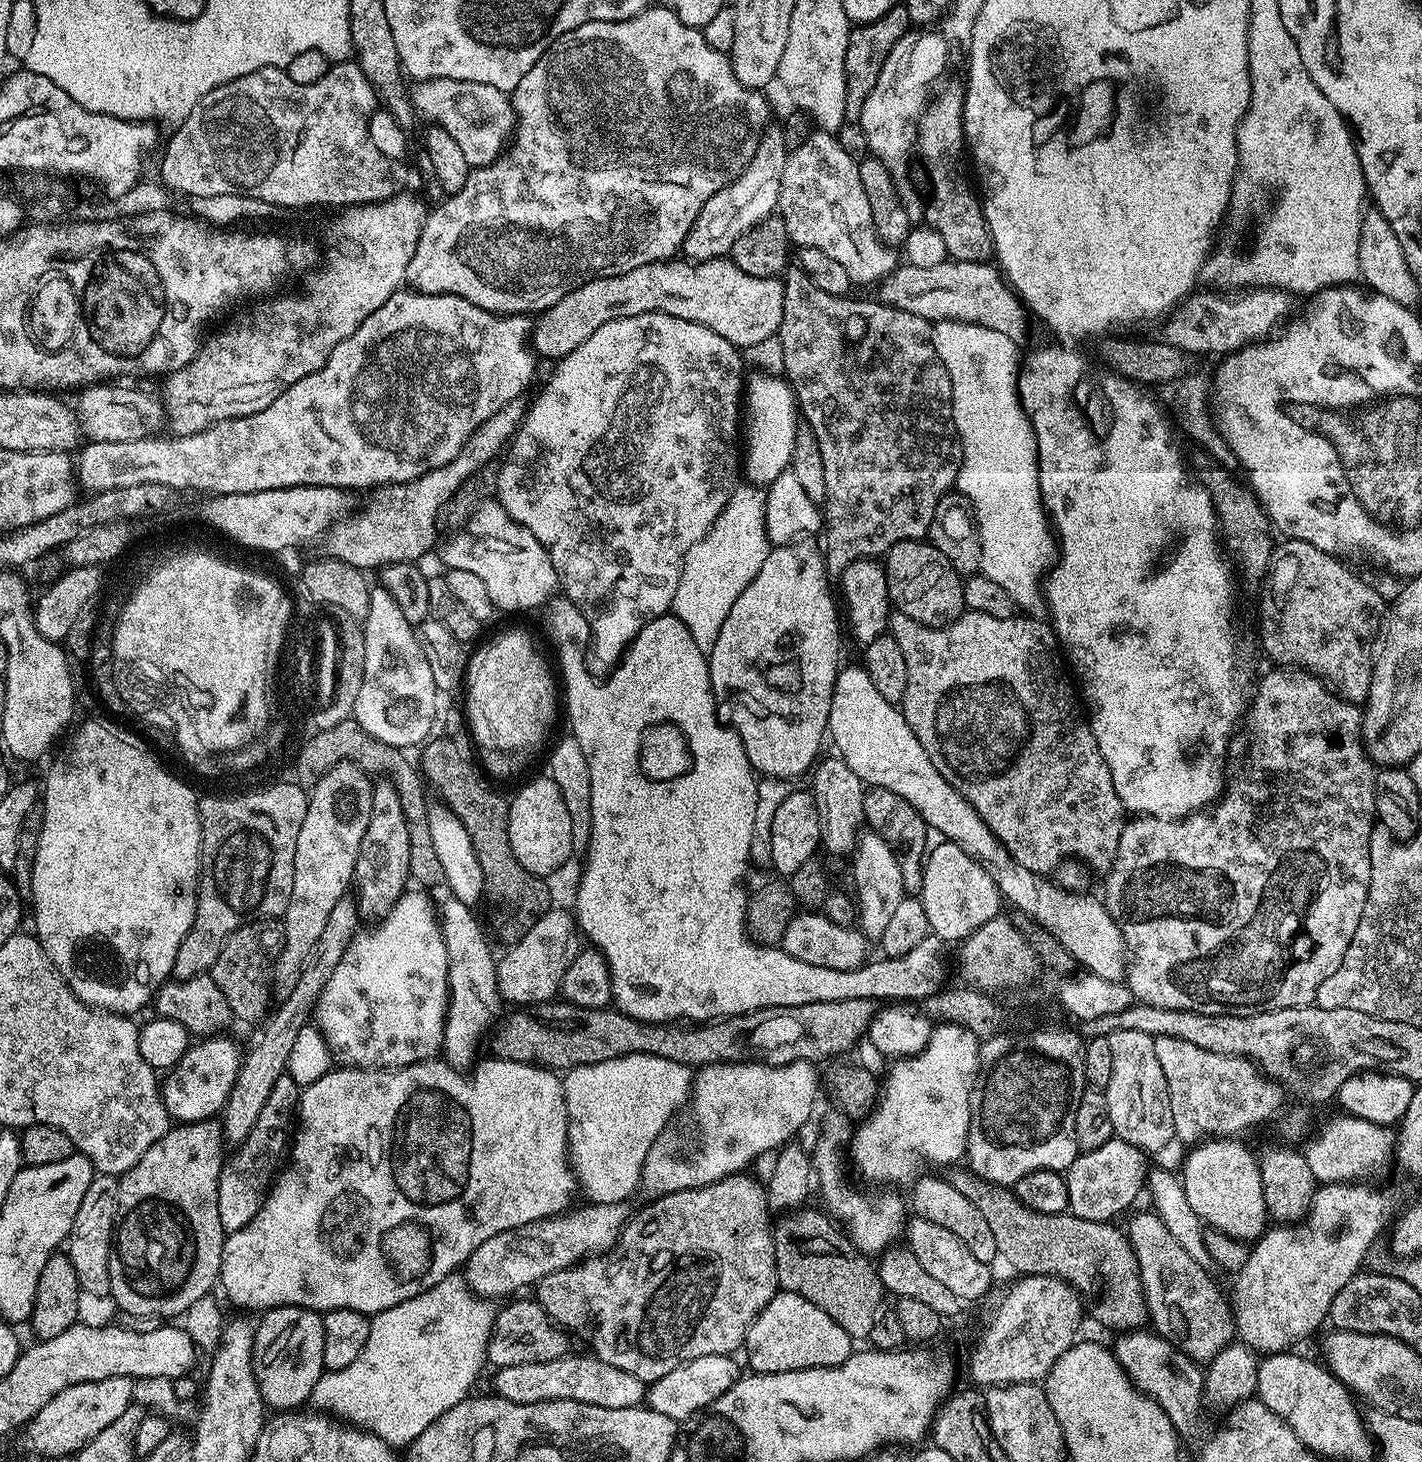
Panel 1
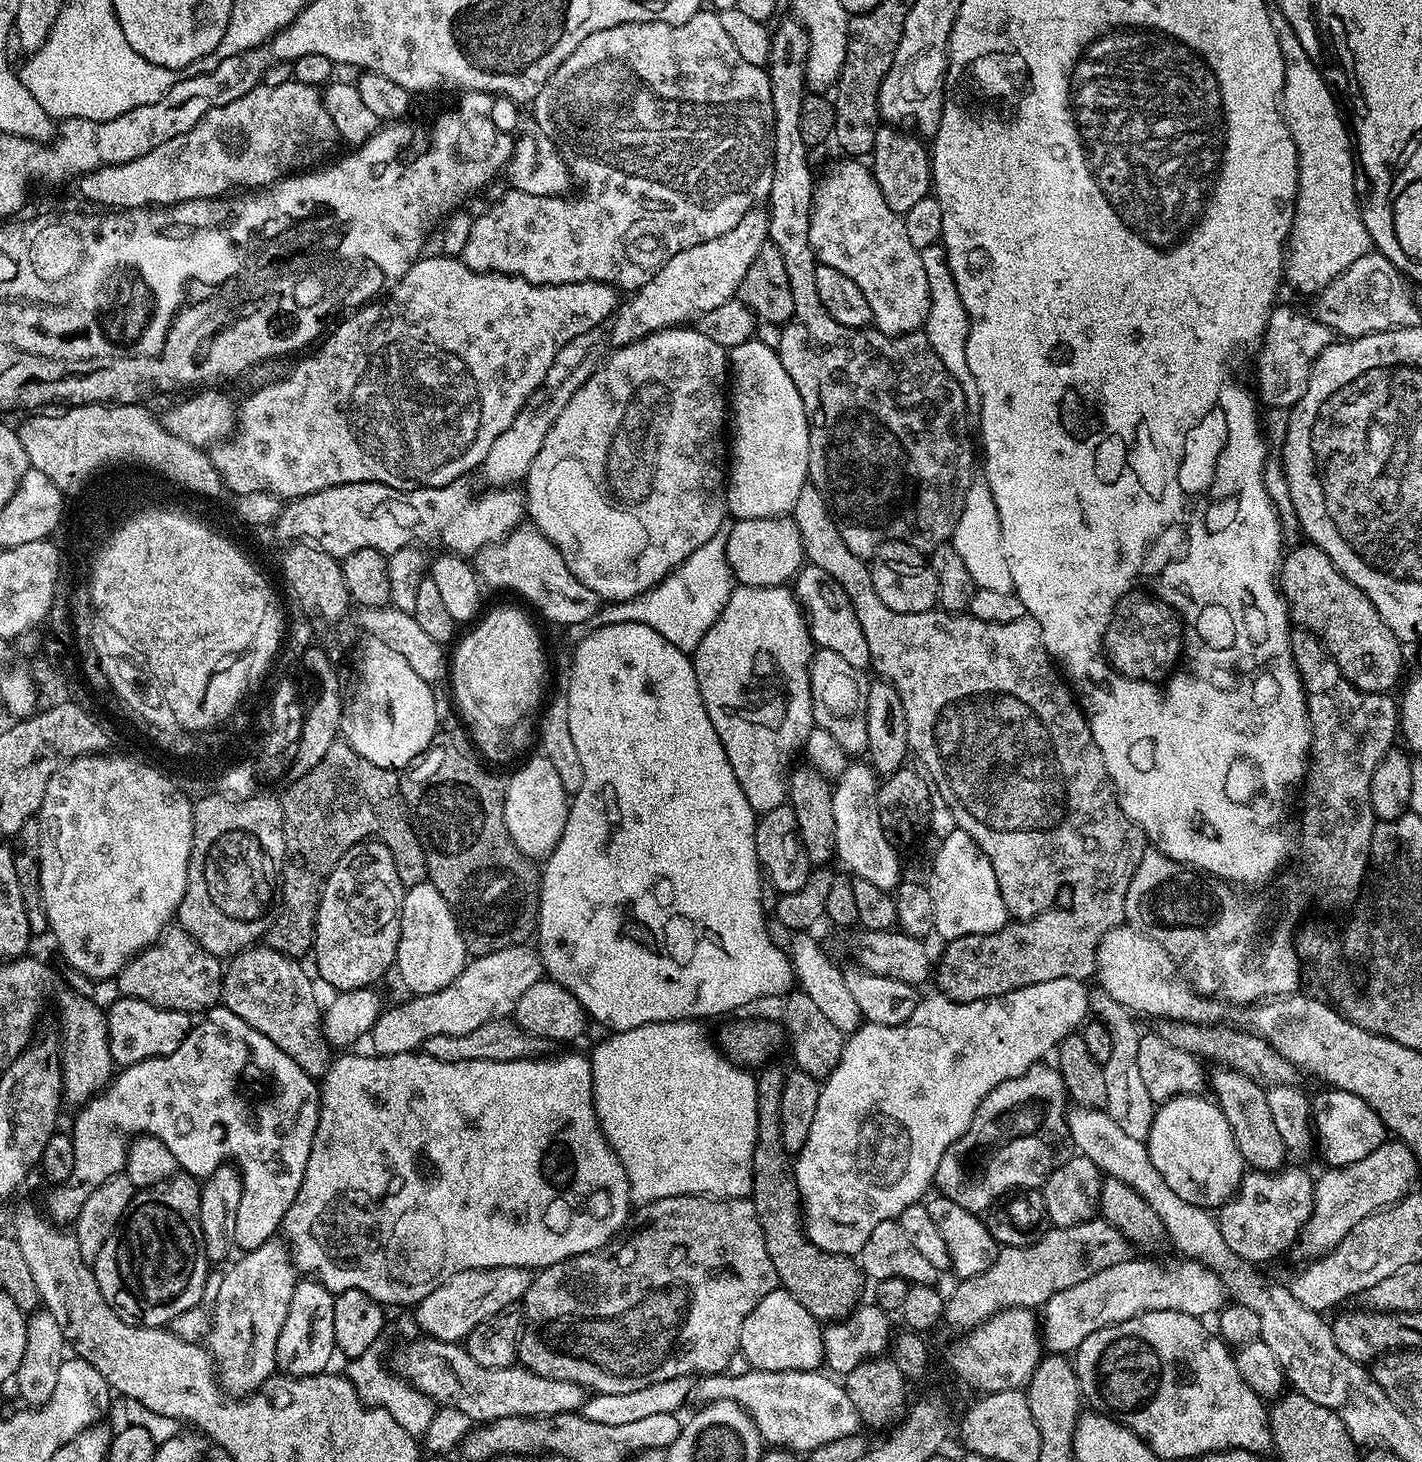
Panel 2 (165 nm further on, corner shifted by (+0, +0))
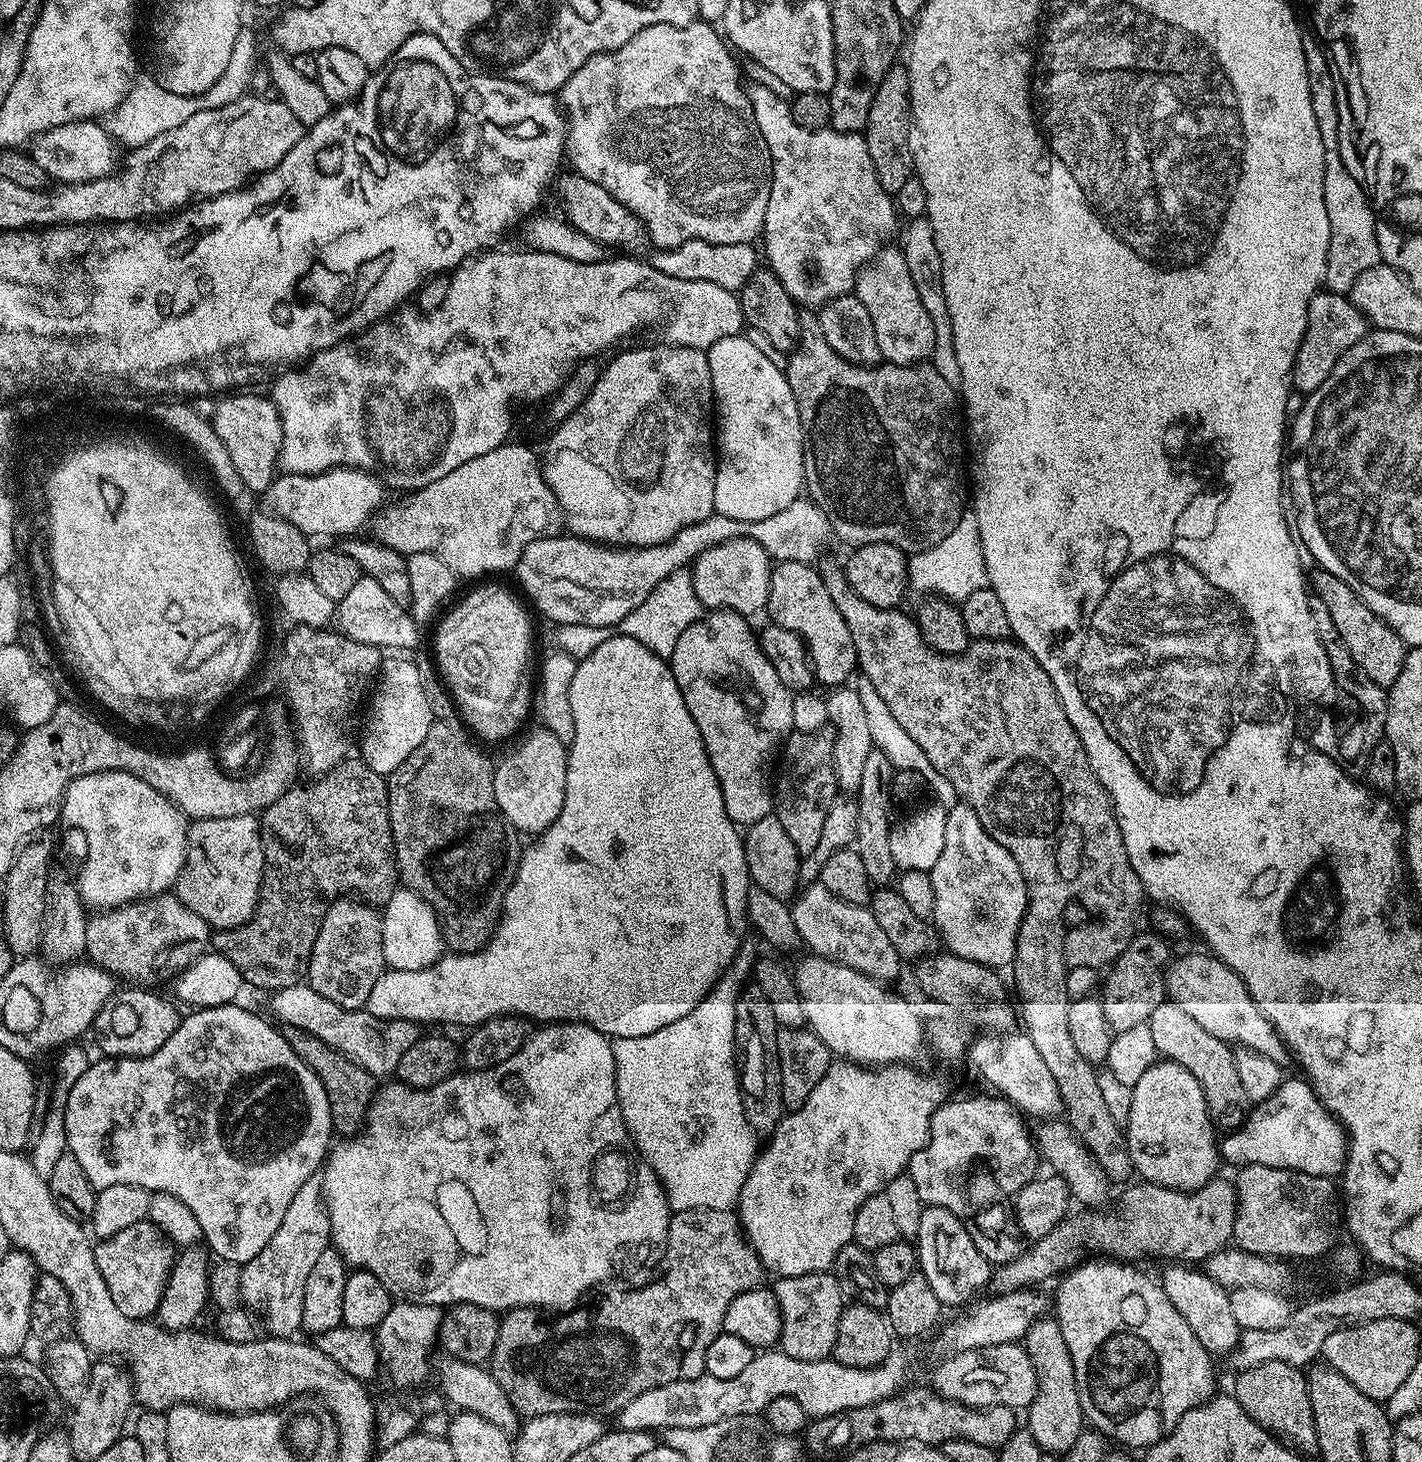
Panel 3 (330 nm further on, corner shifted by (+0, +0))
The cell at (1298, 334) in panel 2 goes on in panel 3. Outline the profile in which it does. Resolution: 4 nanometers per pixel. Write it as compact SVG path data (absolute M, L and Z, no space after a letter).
M1327 290L1317 292L1308 307L1306 334L1294 358L1291 387L1295 391L1297 388L1301 394L1318 390L1318 386L1322 386L1322 382L1330 378L1330 370L1338 366L1342 354L1346 354L1346 350L1350 350L1350 346L1354 346L1362 337L1367 336L1369 331L1368 319L1353 306L1347 295Z

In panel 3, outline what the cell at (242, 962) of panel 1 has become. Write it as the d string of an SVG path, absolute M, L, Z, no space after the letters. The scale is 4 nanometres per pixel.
M292 1030L287 1033L287 1037L289 1046L296 1051L298 1058L306 1062L306 1066L313 1068L316 1077L322 1082L330 1102L333 1129L344 1138L356 1135L367 1121L368 1108L378 1091L377 1081L365 1068L360 1068L353 1060L347 1060L342 1053L335 1052L308 1032Z

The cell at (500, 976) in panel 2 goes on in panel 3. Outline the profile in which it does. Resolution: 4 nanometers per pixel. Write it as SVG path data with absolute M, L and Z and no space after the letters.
M307 982L271 993L270 999L272 1012L281 1025L289 1024L289 1029L310 1033L314 1039L342 1053L347 1060L365 1068L373 1078L391 1077L398 1066L398 1058L402 1058L402 1054L406 1054L406 1050L410 1050L410 1046L414 1046L422 1035L421 1025L411 1024L408 1020L379 1020L366 1010L338 1006L330 1002L330 998L322 998L322 994L318 994Z

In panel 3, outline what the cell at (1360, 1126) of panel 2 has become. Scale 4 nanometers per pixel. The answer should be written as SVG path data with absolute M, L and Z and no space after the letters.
M1285 1079L1269 1100L1257 1103L1245 1116L1239 1128L1233 1128L1228 1136L1219 1141L1220 1155L1235 1166L1257 1164L1258 1166L1274 1166L1294 1170L1311 1176L1326 1176L1336 1178L1343 1173L1344 1164L1348 1161L1348 1133L1343 1124L1328 1111L1327 1106L1320 1101L1311 1083L1307 1079Z

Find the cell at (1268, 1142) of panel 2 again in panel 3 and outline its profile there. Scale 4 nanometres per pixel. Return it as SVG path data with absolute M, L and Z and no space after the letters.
M1167 998L1150 1014L1147 1025L1154 1037L1157 1053L1178 1066L1186 1066L1186 1070L1194 1074L1198 1086L1202 1086L1208 1113L1212 1115L1215 1127L1220 1130L1239 1128L1250 1111L1250 1101L1242 1088L1242 1078L1238 1078L1236 1053L1230 1045L1214 1038L1214 1034L1209 1034L1191 1014L1186 1014L1182 1006Z

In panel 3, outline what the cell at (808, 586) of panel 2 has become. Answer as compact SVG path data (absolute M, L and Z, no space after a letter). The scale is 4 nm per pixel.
M782 560L773 567L766 612L772 615L769 616L771 623L798 634L803 640L818 684L825 684L825 689L831 690L853 679L852 671L855 673L858 665L850 626L846 626L846 618L838 614L838 606L834 606L823 578L812 564Z

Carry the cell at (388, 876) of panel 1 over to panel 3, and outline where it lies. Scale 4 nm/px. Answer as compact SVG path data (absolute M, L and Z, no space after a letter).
M341 898L328 907L310 954L306 977L307 983L322 994L322 998L330 998L330 1002L349 1010L360 1010L367 1005L374 982L378 982L386 968L382 954L381 919L381 913L373 905L356 898Z

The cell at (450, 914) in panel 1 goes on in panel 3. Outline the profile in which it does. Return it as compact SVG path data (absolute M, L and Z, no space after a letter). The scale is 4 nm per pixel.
M397 887L382 908L382 954L391 970L422 970L430 968L445 951L439 920L431 906L411 888Z

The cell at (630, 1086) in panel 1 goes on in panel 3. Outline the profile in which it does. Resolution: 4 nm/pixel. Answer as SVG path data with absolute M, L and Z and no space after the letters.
M748 942L741 943L740 951L723 976L708 991L704 1000L698 1002L690 1014L686 1014L686 1018L670 1022L670 1026L662 1026L662 1030L654 1030L654 1034L612 1040L620 1113L628 1128L628 1135L636 1145L639 1159L645 1160L654 1170L673 1213L695 1208L731 1209L739 1201L748 1169L758 1155L758 1136L750 1122L746 1122L744 1113L736 1051L736 1000L757 959L755 946Z

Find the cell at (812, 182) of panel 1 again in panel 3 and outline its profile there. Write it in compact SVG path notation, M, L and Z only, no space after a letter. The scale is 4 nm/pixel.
M881 247L876 256L860 269L860 272L856 275L854 295L862 302L862 306L866 306L866 310L874 322L874 338L878 338L878 350L880 351L881 357L889 364L922 364L931 357L932 351L934 350L934 322L930 322L930 314L926 314L926 306L922 306L922 298L918 298L918 289L914 286L914 278L910 278L910 266L906 266L906 258L904 257L903 251L899 247L892 247Z

